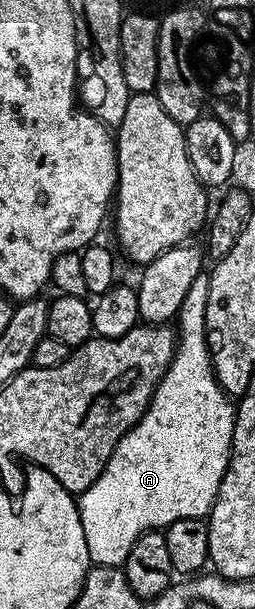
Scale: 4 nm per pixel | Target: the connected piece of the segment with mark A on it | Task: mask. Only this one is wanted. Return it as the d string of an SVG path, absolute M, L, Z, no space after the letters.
M201 274L197 277L197 281L193 281L193 285L189 285L189 293L185 293L185 301L181 305L177 316L177 350L169 369L165 373L165 377L161 377L161 381L153 393L151 404L145 409L142 417L125 433L125 437L121 437L121 441L117 441L117 445L113 449L105 469L97 477L97 481L93 481L93 485L89 485L89 489L85 489L78 496L81 529L85 529L85 545L89 545L89 557L96 567L122 568L123 562L129 557L129 549L133 549L133 541L137 541L137 537L141 537L146 531L166 529L169 524L178 519L206 519L211 514L211 507L215 504L215 498L217 497L217 489L225 477L227 466L231 460L236 404L233 402L232 396L221 389L221 385L215 380L215 374L213 373L211 354L207 348L207 338L205 337L205 305L208 301L209 278L206 274Z

